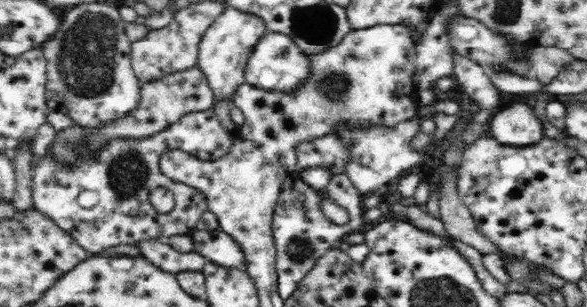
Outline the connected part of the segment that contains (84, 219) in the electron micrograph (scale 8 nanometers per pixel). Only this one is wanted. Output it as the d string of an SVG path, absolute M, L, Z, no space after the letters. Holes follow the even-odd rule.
M213 109L201 112L190 112L183 115L175 124L162 129L152 137L141 139L119 139L105 145L96 157L85 157L78 167L61 167L61 163L55 163L53 159L45 156L41 163L32 171L32 206L45 216L52 218L65 232L68 232L90 255L104 254L111 247L121 244L137 245L138 242L149 239L166 239L175 235L187 235L199 222L201 214L208 210L204 193L192 185L183 184L171 180L160 169L160 158L168 150L179 149L192 154L201 161L214 161L228 154L232 147L234 135L223 129ZM157 186L165 186L173 192L175 206L171 212L157 212L149 203L149 192ZM83 190L95 192L93 198L97 198L97 204L93 208L83 208L79 204L79 196Z

